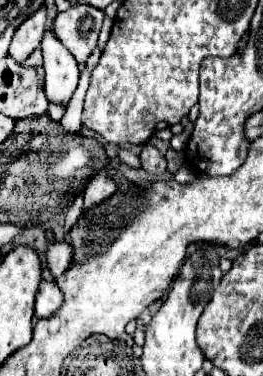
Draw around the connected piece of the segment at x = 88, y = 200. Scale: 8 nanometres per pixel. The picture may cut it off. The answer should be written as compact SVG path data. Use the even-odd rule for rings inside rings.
M97 174L95 178L91 178L85 186L85 196L83 196L83 208L81 208L81 218L93 210L97 204L103 204L105 200L109 200L109 196L113 196L113 192L117 190L115 182L111 176L107 174Z

